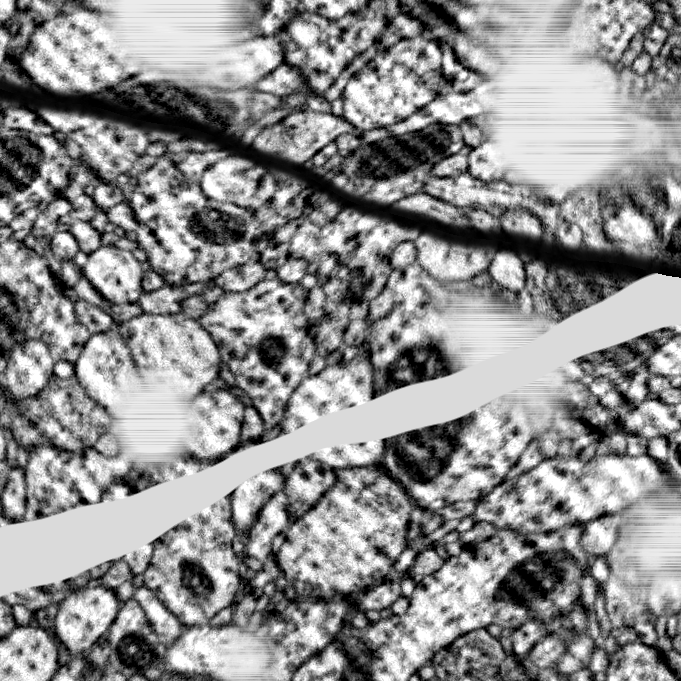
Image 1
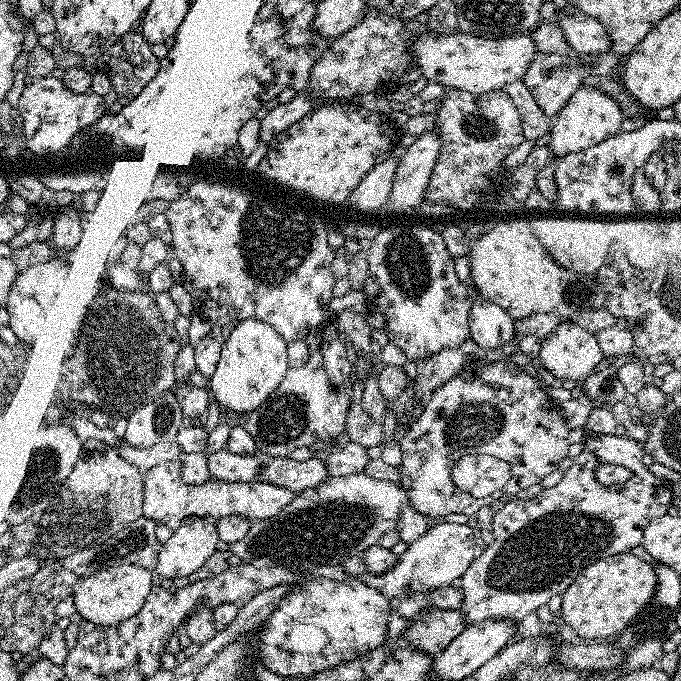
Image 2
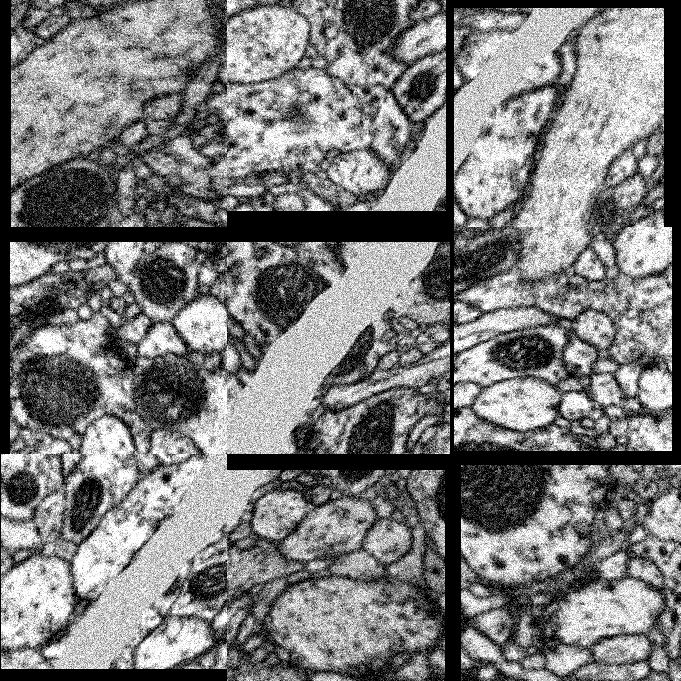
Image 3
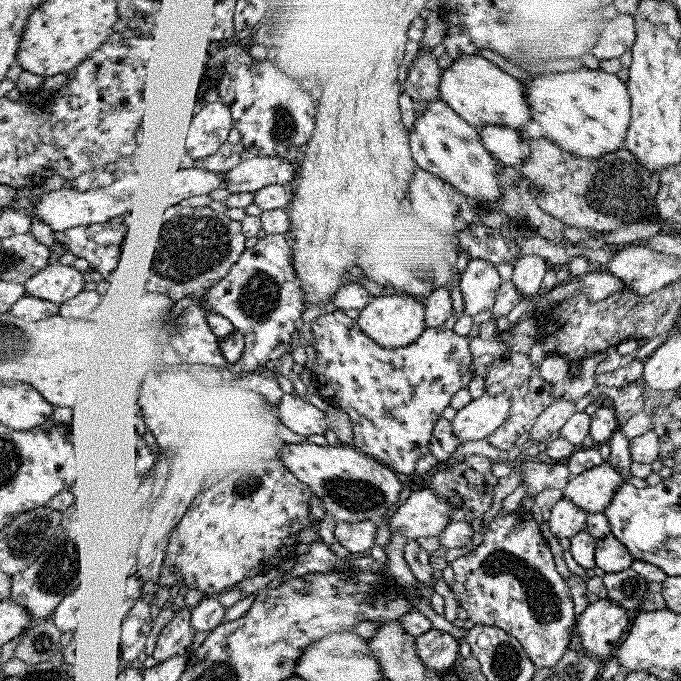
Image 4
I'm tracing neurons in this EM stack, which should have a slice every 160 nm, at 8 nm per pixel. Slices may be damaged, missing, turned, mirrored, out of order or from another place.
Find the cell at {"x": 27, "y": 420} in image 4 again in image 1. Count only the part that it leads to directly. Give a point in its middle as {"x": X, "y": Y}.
{"x": 109, "y": 371}

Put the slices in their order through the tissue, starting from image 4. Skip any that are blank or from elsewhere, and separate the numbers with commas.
4, 3, 2, 1

